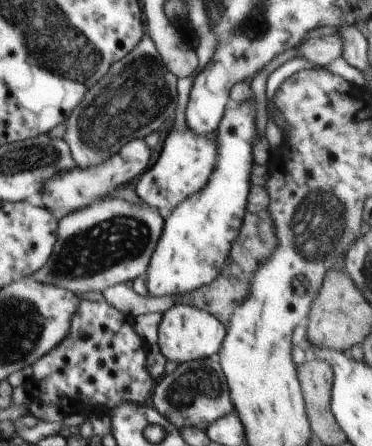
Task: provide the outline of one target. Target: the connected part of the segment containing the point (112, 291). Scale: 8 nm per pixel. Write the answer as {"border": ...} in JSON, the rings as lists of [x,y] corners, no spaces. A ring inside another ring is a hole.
{"border":[[[117,284],[107,288],[103,293],[106,302],[118,309],[131,319],[140,315],[159,312],[162,314],[171,309],[179,296],[161,296],[153,297],[151,295],[143,297],[139,295],[132,287],[126,284]]]}

